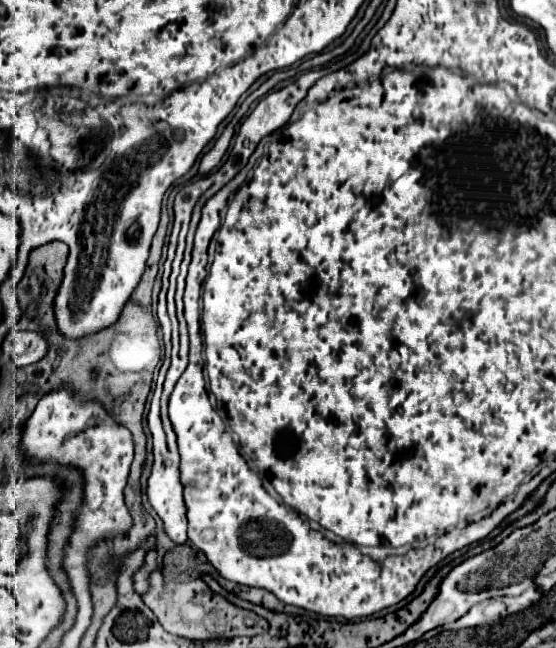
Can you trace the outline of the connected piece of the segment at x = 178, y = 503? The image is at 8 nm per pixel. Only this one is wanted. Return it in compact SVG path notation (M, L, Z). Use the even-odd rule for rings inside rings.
M167 361L163 363L161 371L159 371L159 379L157 379L157 389L151 401L151 409L147 415L147 423L149 423L149 431L153 435L153 453L155 453L155 463L153 463L153 471L149 477L149 487L147 487L147 497L155 509L155 513L159 513L159 517L165 523L165 531L167 535L175 541L175 543L185 543L187 541L187 509L183 503L183 485L179 479L179 463L171 459L171 453L167 449L167 441L165 441L165 431L163 431L163 423L159 417L159 393L161 393L161 385L165 379L165 369L167 369Z

